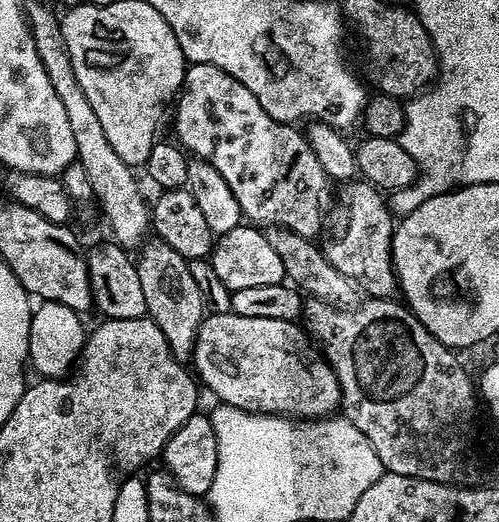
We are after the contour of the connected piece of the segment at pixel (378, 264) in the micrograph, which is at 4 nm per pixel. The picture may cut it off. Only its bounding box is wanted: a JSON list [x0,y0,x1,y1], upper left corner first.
[323,182,398,298]

